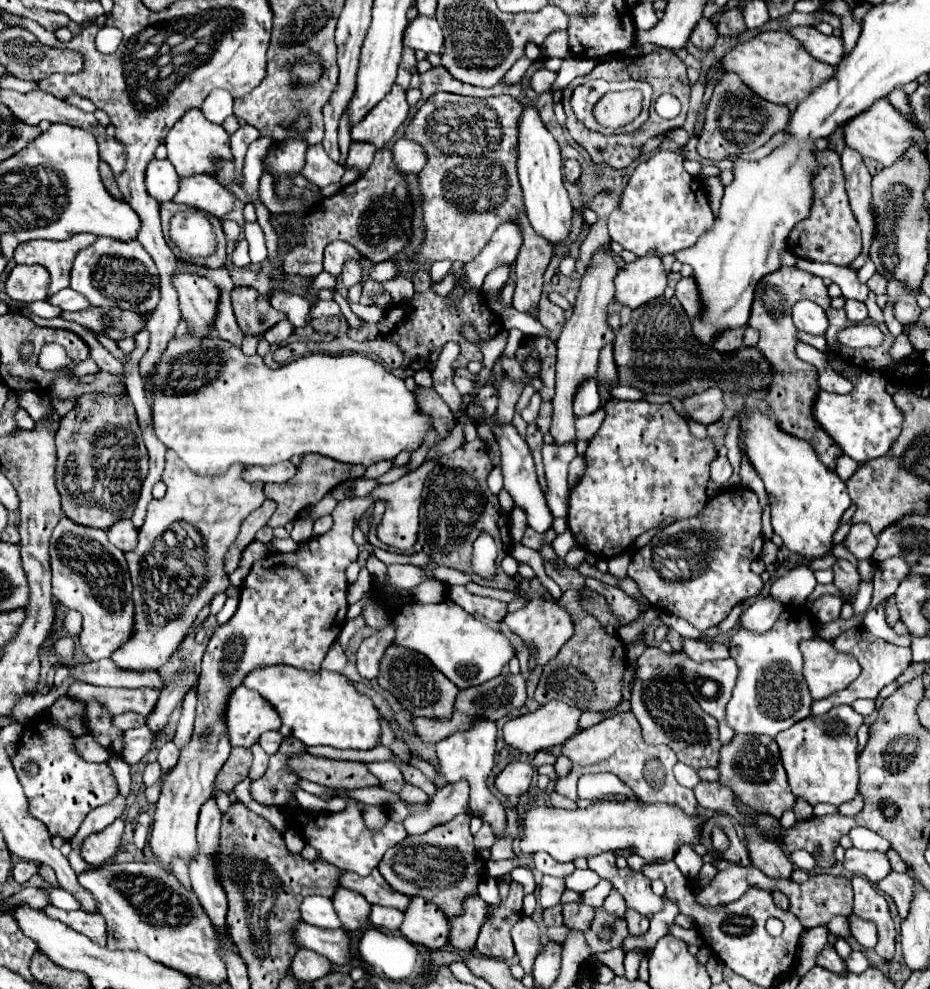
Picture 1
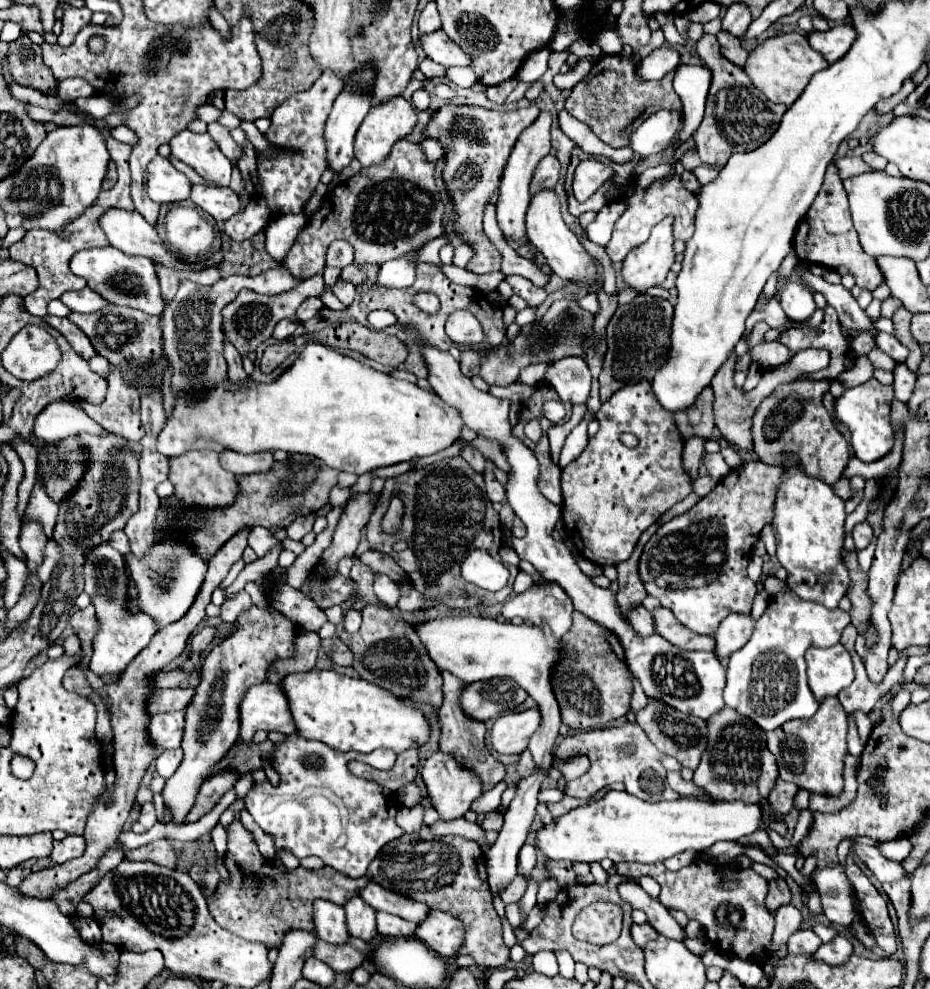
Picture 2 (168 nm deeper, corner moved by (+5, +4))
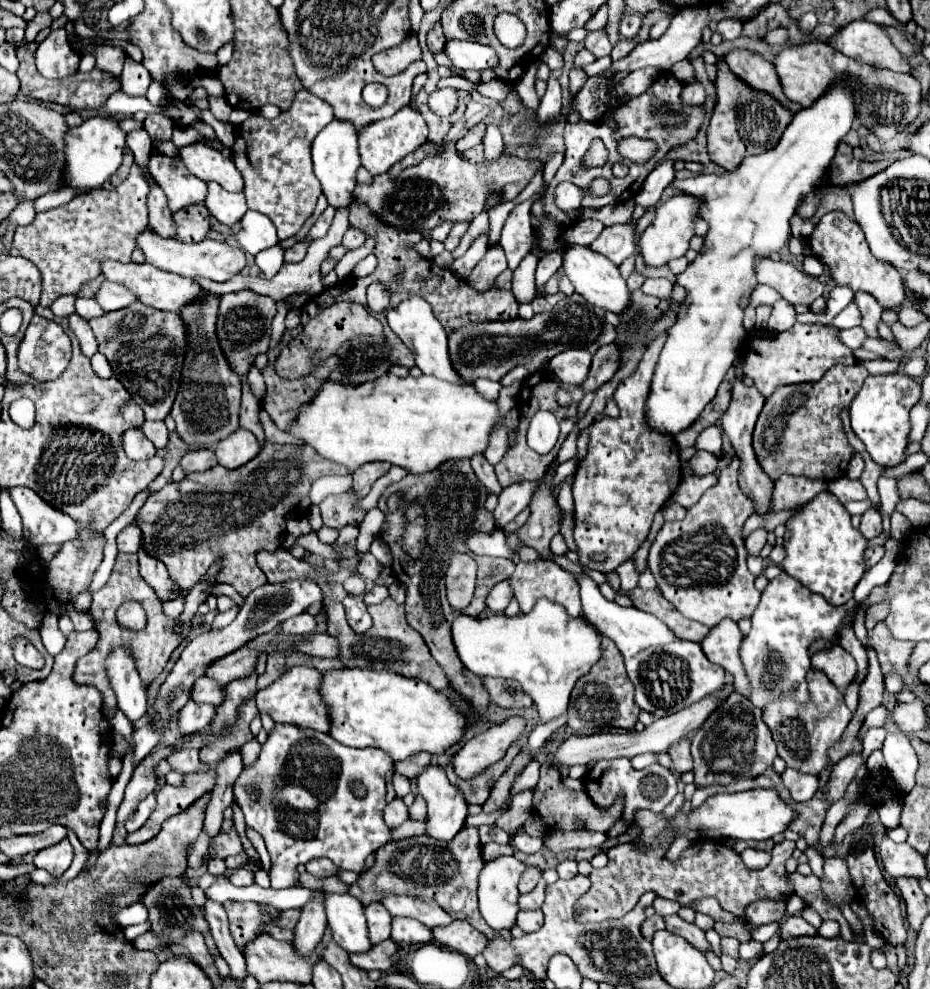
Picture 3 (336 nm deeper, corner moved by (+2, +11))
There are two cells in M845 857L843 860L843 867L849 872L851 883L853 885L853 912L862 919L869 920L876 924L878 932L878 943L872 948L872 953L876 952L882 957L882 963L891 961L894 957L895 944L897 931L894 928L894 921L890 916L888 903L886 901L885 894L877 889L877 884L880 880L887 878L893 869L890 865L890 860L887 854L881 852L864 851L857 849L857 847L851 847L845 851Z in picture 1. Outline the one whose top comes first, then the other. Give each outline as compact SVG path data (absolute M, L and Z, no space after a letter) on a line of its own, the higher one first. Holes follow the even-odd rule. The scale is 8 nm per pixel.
M853 846L845 854L843 867L849 875L865 877L873 885L877 885L893 871L887 854L864 851Z
M850 875L850 878L854 893L853 912L877 927L878 943L872 948L872 953L878 953L883 959L882 963L889 962L895 955L897 931L884 898L885 894L865 877Z

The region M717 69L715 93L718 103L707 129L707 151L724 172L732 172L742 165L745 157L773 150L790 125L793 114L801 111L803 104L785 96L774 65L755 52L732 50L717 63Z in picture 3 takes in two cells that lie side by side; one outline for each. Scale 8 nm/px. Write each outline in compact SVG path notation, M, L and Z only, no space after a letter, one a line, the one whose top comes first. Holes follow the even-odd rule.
M732 50L724 61L728 65L731 75L753 91L760 91L770 95L771 99L780 103L791 115L803 109L803 104L790 100L783 92L780 77L774 65L764 57L748 50Z
M724 60L717 63L717 69L715 93L718 103L707 129L707 151L711 160L722 166L724 172L732 172L742 165L745 157L773 150L782 139L793 115L787 108L771 99L770 95L753 91L747 84L735 79Z

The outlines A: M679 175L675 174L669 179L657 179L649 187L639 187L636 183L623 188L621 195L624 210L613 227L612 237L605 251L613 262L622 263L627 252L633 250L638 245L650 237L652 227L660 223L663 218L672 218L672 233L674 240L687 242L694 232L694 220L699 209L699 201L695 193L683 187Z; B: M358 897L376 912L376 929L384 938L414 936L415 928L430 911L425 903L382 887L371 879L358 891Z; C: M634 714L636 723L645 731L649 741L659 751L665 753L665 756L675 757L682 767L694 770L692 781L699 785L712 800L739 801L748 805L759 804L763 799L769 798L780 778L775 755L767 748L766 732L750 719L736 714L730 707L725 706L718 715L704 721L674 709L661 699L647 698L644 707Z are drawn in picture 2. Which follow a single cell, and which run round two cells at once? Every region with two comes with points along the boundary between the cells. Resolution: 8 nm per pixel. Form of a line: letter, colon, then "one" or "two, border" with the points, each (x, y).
A: one
B: two, border (375, 911), (385, 910), (417, 924)
C: two, border (707, 720), (707, 743), (694, 770)

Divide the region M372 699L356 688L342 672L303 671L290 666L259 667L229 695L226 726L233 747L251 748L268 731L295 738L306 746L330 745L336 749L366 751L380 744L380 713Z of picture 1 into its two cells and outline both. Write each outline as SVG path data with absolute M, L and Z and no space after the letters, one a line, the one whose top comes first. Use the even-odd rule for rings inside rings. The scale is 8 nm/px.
M290 666L259 667L249 672L243 684L248 690L257 691L264 700L273 705L274 710L281 717L279 733L284 738L295 738L306 746L330 745L336 749L356 749L366 751L374 749L380 744L382 729L380 729L379 709L374 706L372 699L356 688L353 681L344 676L342 672L321 670L321 672L303 671Z
M242 684L229 695L226 705L226 726L233 747L251 748L268 731L279 731L280 714L257 691Z

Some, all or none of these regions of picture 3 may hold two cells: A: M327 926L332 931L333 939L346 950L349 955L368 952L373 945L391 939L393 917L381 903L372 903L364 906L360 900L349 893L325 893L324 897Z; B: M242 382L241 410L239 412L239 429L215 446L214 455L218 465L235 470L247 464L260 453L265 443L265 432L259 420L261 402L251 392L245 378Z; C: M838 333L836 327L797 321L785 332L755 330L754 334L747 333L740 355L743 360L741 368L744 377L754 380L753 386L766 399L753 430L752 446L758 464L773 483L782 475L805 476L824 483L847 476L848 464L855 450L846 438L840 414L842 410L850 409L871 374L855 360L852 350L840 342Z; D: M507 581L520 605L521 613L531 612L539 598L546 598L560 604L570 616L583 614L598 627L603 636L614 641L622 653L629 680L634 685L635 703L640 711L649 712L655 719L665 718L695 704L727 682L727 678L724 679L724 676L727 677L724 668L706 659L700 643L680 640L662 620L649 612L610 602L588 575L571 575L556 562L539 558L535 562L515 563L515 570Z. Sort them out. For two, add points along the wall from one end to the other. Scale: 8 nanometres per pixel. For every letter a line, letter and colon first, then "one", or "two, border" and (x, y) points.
A: two, border (365, 907), (363, 912), (366, 918), (368, 936), (373, 944)
B: two, border (239, 428), (241, 427), (249, 431), (261, 446)
C: two, border (857, 362), (851, 365), (835, 364), (815, 381), (781, 385), (766, 399)
D: two, border (575, 575), (579, 585), (578, 592), (582, 613)

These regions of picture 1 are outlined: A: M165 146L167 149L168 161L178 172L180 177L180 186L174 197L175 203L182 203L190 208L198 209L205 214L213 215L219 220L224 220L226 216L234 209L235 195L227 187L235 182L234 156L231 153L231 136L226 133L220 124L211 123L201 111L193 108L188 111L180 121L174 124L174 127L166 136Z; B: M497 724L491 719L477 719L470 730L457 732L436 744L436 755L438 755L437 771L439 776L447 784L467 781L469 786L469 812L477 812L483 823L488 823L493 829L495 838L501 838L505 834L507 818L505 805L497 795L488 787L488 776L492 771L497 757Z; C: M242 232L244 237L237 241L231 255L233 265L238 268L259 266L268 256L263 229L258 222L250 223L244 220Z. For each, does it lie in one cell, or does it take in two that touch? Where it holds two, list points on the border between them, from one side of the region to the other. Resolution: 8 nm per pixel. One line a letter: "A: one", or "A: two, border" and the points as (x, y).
A: two, border (180, 178), (182, 176), (205, 173), (212, 175), (226, 187)
B: one
C: two, border (242, 237), (248, 242), (248, 255), (252, 265)

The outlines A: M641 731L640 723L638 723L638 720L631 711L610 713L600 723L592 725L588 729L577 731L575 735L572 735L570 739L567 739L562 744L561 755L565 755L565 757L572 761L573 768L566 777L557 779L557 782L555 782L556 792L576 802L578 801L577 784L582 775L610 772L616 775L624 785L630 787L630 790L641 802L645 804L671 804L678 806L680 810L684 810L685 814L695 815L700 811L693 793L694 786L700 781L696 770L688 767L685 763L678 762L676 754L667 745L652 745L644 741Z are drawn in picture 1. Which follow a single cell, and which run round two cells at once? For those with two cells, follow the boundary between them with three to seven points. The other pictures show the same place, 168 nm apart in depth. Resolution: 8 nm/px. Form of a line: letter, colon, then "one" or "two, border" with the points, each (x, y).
A: two, border (677, 761), (672, 768), (674, 777), (682, 785), (692, 790)

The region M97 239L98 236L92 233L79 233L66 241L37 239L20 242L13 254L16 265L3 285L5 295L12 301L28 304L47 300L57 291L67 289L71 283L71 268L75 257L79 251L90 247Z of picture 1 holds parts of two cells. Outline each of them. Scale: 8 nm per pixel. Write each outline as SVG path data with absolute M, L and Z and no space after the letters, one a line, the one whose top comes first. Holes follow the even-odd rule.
M79 233L66 241L37 239L20 242L13 254L16 264L40 265L50 274L47 298L67 289L71 283L71 268L79 251L98 239L92 233Z
M16 264L3 285L4 293L12 301L25 304L47 300L50 281L50 274L44 267Z

